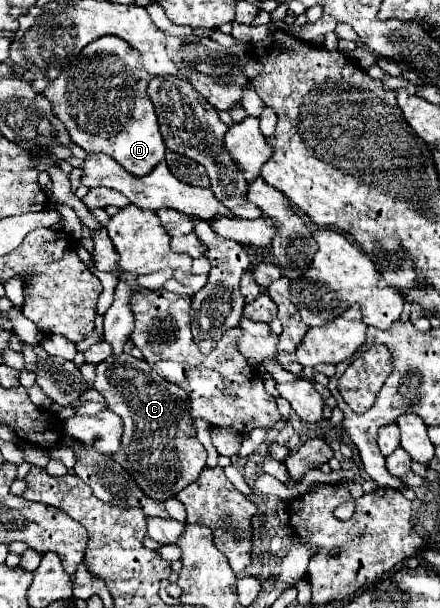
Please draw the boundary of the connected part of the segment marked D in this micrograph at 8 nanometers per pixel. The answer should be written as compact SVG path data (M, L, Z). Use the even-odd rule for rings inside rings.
M105 35L103 39L89 43L81 51L81 57L85 61L75 61L75 65L69 71L63 71L55 81L51 81L45 87L43 95L51 101L55 115L67 127L73 143L83 147L87 153L103 151L111 155L117 163L121 163L133 175L139 175L139 177L147 175L159 161L163 161L165 143L159 133L153 103L147 95L147 85L151 81L151 75L143 71L139 63L139 53L133 47L127 47L127 43L123 43L121 39Z

